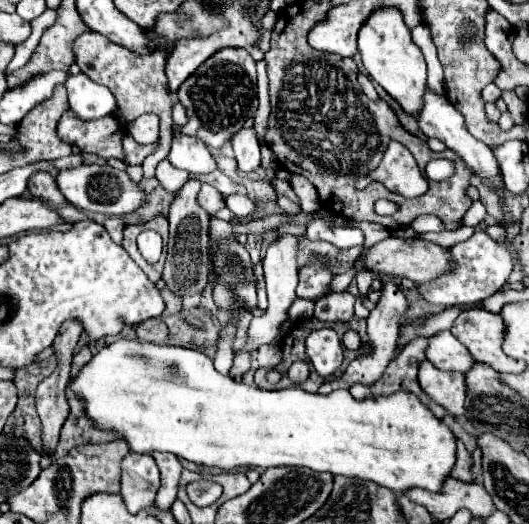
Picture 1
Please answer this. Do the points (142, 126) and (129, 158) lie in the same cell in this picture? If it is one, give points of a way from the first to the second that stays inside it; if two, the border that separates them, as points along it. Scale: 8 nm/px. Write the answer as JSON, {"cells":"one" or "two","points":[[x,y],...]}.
{"cells":"two","points":[[126,132],[130,133],[134,137],[134,140],[138,142],[138,144],[146,145],[149,143],[153,144],[154,142],[159,141]]}

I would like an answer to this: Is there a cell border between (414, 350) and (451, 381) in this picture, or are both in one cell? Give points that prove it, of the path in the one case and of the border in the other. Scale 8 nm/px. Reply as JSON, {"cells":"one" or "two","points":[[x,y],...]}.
{"cells":"two","points":[[426,359],[422,360],[422,363],[419,365],[418,382],[422,390],[436,404],[445,408],[447,413]]}

